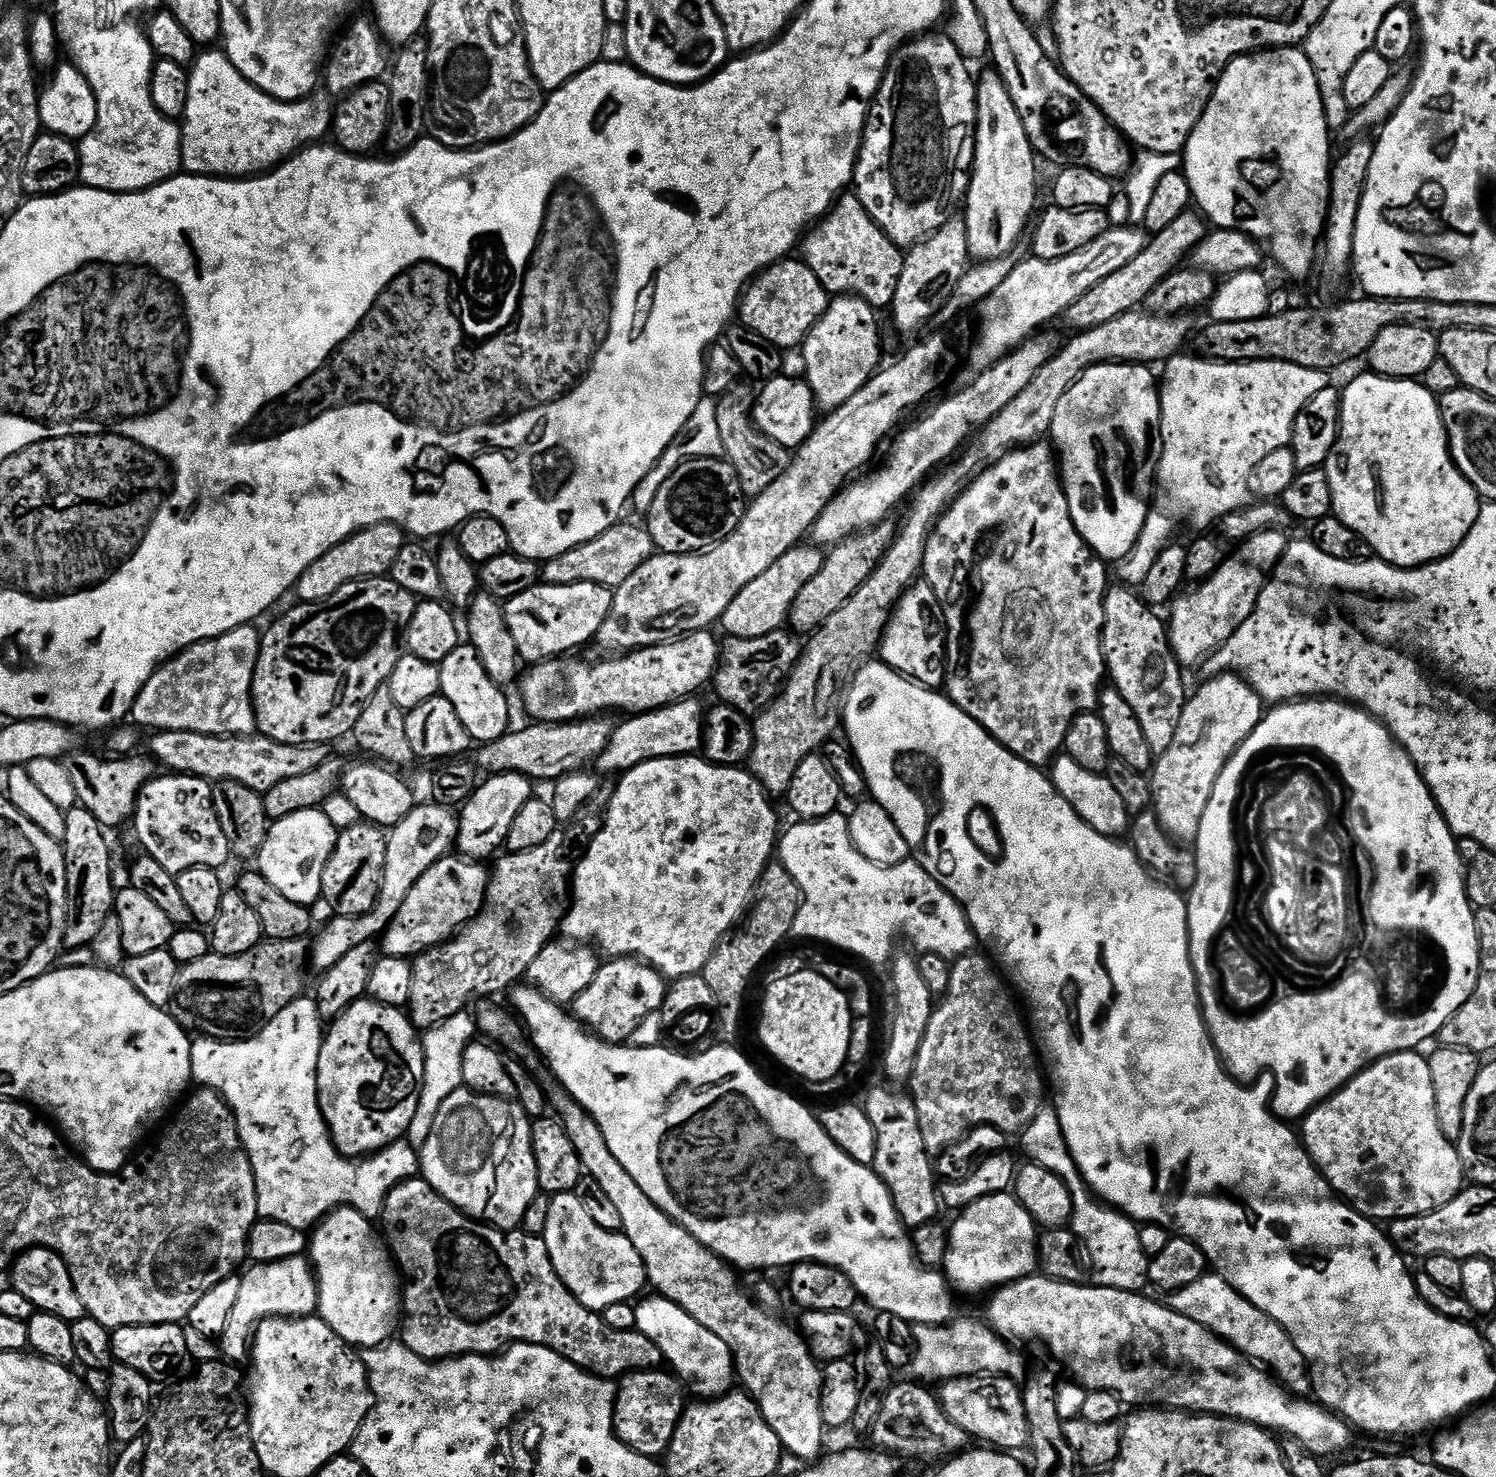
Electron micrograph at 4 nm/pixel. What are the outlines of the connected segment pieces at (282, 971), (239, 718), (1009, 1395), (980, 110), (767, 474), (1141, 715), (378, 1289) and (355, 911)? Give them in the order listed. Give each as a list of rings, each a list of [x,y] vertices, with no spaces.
[[[307,939],[268,940],[267,942],[262,942],[258,946],[254,946],[250,950],[246,950],[246,954],[238,954],[237,956],[217,956],[215,954],[209,954],[206,958],[198,958],[198,962],[190,962],[189,964],[183,965],[183,967],[177,971],[176,989],[172,995],[170,1014],[183,1026],[185,1032],[195,1034],[197,1037],[208,1036],[211,1040],[227,1040],[229,1042],[249,1040],[251,1036],[257,1036],[257,1034],[259,1034],[275,1016],[282,1014],[282,1010],[286,1010],[286,1006],[290,1006],[290,1002],[301,999],[303,992],[300,991],[304,988],[304,967],[307,969],[309,964],[310,944]]]
[[[244,624],[218,638],[204,640],[200,644],[185,648],[180,655],[161,664],[150,678],[150,682],[142,686],[132,707],[131,723],[141,729],[152,728],[151,730],[156,732],[186,730],[211,736],[253,735],[256,732],[256,715],[252,705],[252,683],[262,639],[261,633],[256,633],[254,629],[252,624]]]
[[[981,1374],[945,1380],[939,1385],[940,1409],[970,1438],[985,1440],[996,1450],[1016,1450],[1029,1443],[1028,1419],[1024,1409],[1024,1393],[1017,1381],[1009,1376]]]
[[[989,70],[981,76],[979,73],[976,80],[976,157],[962,208],[968,231],[968,254],[973,261],[1005,259],[1015,250],[1024,227],[1025,232],[1029,227],[1037,211],[1035,155],[1026,126],[1022,126],[1022,118],[1018,118],[1018,106],[1014,98],[1010,98],[1010,90],[1006,90],[999,72]]]
[[[748,382],[734,385],[730,390],[726,390],[726,394],[718,397],[714,407],[718,434],[722,438],[724,447],[724,456],[735,470],[745,497],[755,498],[766,490],[770,490],[770,486],[774,486],[774,482],[778,482],[778,478],[782,478],[782,474],[786,474],[790,452],[789,449],[774,442],[766,434],[762,434],[756,427],[756,421],[752,418],[752,408],[756,405],[756,396],[754,388],[752,392],[751,387],[753,388],[753,385]]]
[[[1109,587],[1104,595],[1104,662],[1111,683],[1126,698],[1134,718],[1142,725],[1142,734],[1150,742],[1153,757],[1170,750],[1174,734],[1182,722],[1186,703],[1182,665],[1176,660],[1165,621],[1159,620],[1139,591]]]
[[[337,1208],[316,1225],[310,1236],[310,1263],[316,1274],[320,1299],[319,1319],[325,1320],[334,1334],[357,1350],[378,1348],[389,1343],[392,1315],[398,1312],[398,1272],[387,1243],[382,1239],[377,1225],[375,1228],[372,1224],[375,1223],[358,1210]]]
[[[361,822],[341,831],[322,874],[321,897],[330,902],[337,916],[358,917],[376,905],[384,876],[387,835],[375,825]]]

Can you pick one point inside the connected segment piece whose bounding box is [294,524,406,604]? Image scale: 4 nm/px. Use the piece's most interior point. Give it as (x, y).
(369, 552)

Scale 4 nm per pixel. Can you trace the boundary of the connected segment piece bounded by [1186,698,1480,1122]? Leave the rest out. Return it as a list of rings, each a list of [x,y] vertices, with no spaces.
[[[1305,698],[1299,702],[1289,702],[1273,707],[1260,721],[1260,725],[1246,738],[1246,742],[1226,762],[1222,774],[1218,774],[1218,782],[1214,782],[1214,794],[1210,794],[1210,802],[1206,806],[1206,814],[1202,814],[1202,826],[1194,841],[1198,878],[1192,891],[1187,893],[1188,905],[1188,944],[1212,944],[1212,936],[1216,936],[1216,928],[1220,928],[1220,920],[1224,920],[1224,912],[1230,911],[1232,901],[1232,800],[1236,800],[1236,791],[1241,784],[1240,772],[1252,760],[1256,752],[1264,752],[1264,748],[1272,748],[1272,744],[1312,744],[1312,748],[1324,748],[1328,756],[1340,763],[1340,769],[1349,782],[1354,785],[1356,801],[1352,809],[1356,811],[1356,836],[1369,844],[1372,857],[1378,862],[1380,876],[1378,878],[1379,893],[1372,898],[1372,909],[1377,918],[1401,922],[1406,926],[1427,926],[1428,932],[1436,935],[1436,940],[1444,944],[1448,951],[1448,964],[1452,964],[1452,976],[1448,976],[1448,988],[1444,988],[1440,1000],[1436,1000],[1436,1008],[1428,1012],[1428,1016],[1420,1016],[1420,1020],[1392,1020],[1388,1016],[1388,1004],[1380,1004],[1376,1000],[1376,988],[1368,984],[1368,980],[1356,980],[1348,984],[1340,984],[1336,992],[1328,992],[1322,998],[1306,998],[1288,1004],[1280,1004],[1280,1008],[1272,1008],[1268,1016],[1260,1016],[1260,1020],[1248,1020],[1248,1024],[1240,1024],[1240,1020],[1232,1020],[1220,1004],[1208,1004],[1202,1013],[1212,1044],[1224,1062],[1224,1067],[1241,1082],[1252,1082],[1269,1068],[1276,1075],[1276,1097],[1271,1097],[1270,1108],[1285,1122],[1299,1121],[1308,1115],[1313,1108],[1335,1096],[1344,1085],[1349,1084],[1358,1073],[1368,1065],[1380,1060],[1383,1056],[1392,1056],[1395,1052],[1411,1052],[1419,1049],[1428,1039],[1439,1037],[1442,1026],[1453,1014],[1474,994],[1474,986],[1480,973],[1480,951],[1478,950],[1478,934],[1476,933],[1476,913],[1464,889],[1465,857],[1460,857],[1456,849],[1458,837],[1450,830],[1446,818],[1440,812],[1431,790],[1421,778],[1416,763],[1408,757],[1408,752],[1388,733],[1388,727],[1374,719],[1372,715],[1351,702],[1340,698]]]

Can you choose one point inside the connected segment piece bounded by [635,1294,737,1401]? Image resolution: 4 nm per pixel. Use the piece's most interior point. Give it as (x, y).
(702, 1362)

